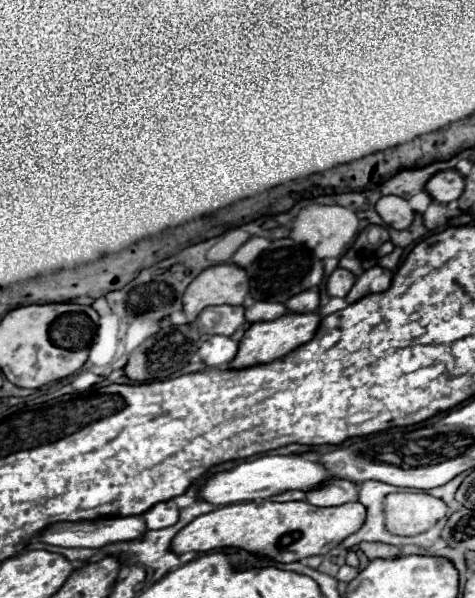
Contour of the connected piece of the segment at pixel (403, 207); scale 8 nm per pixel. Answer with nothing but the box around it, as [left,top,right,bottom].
[376,195,414,229]

